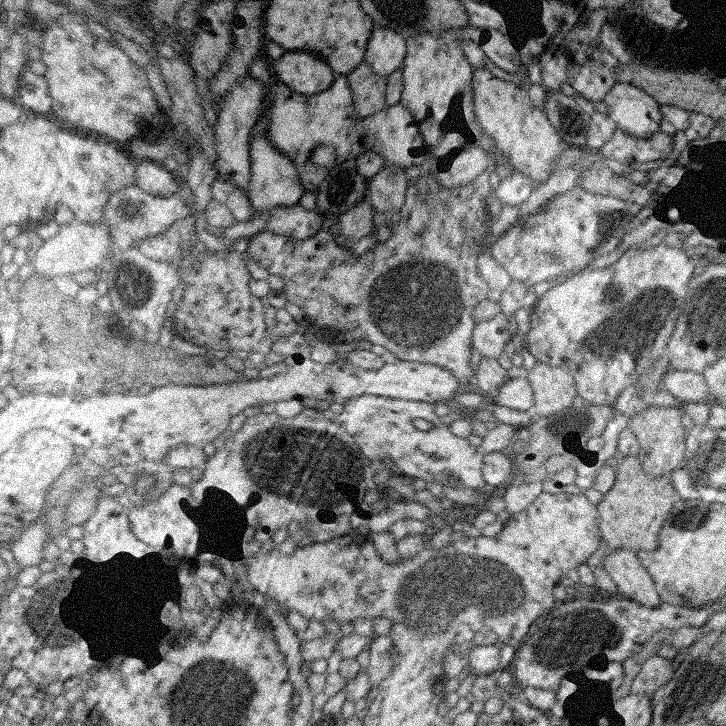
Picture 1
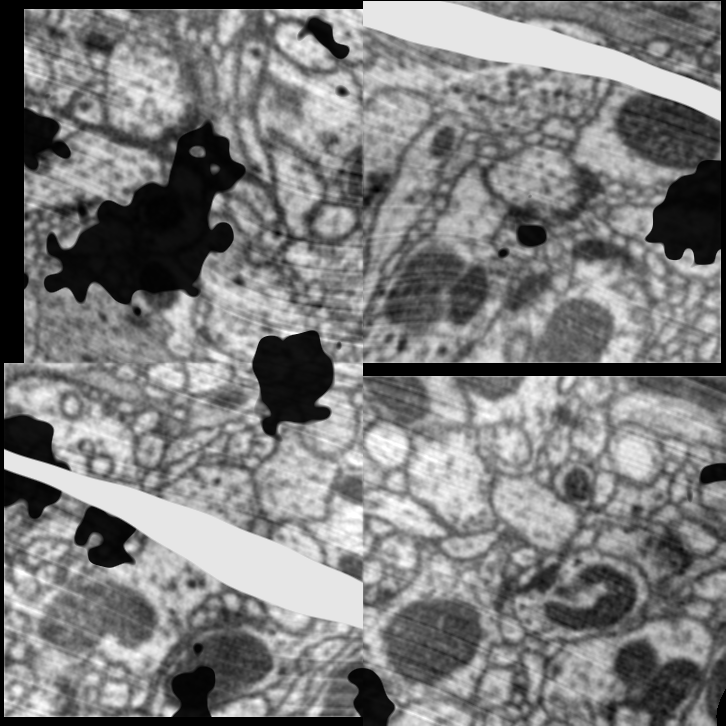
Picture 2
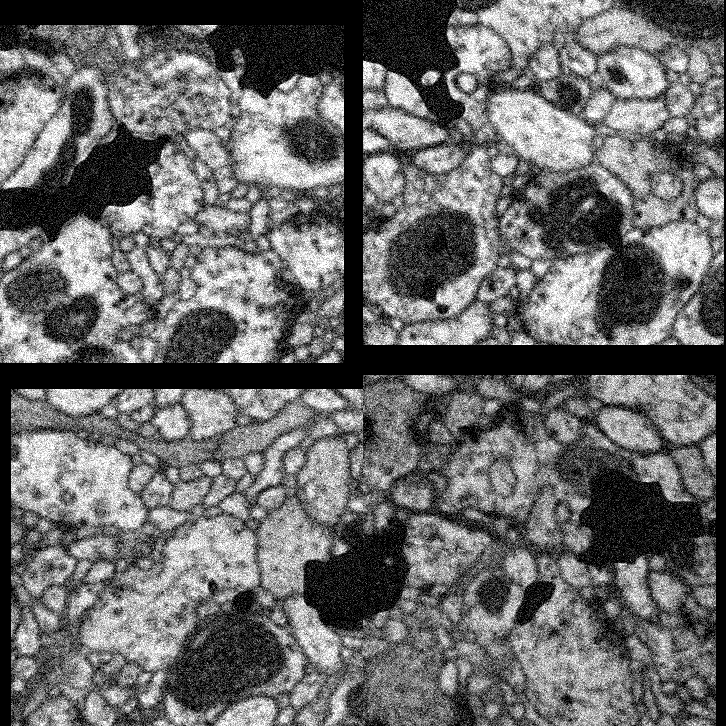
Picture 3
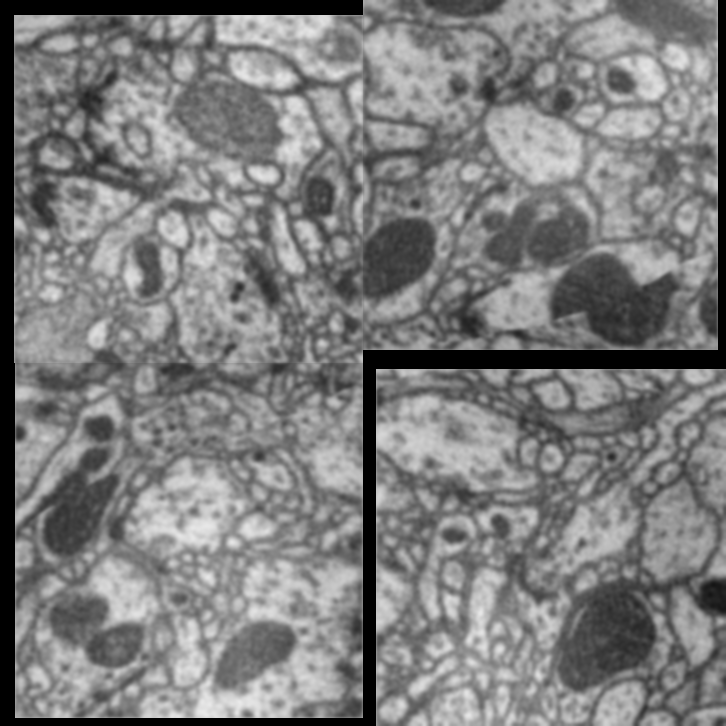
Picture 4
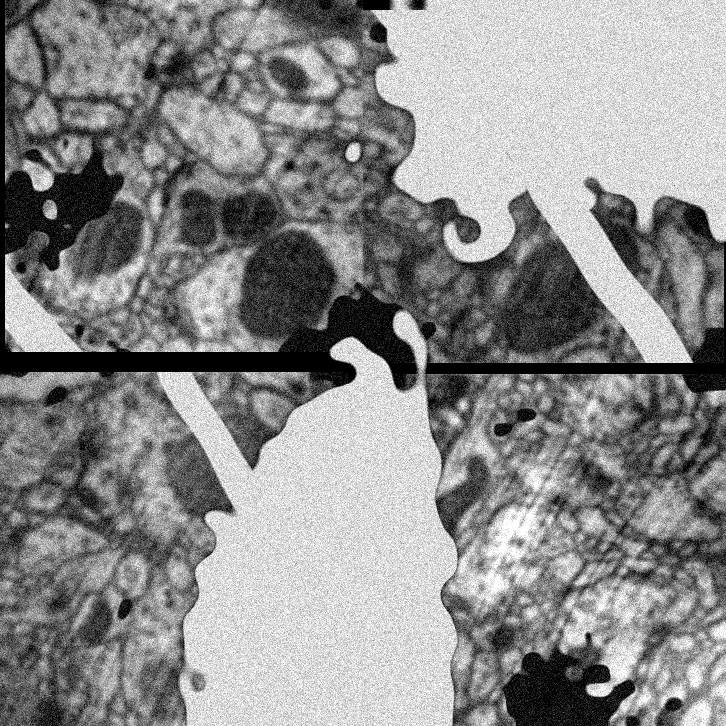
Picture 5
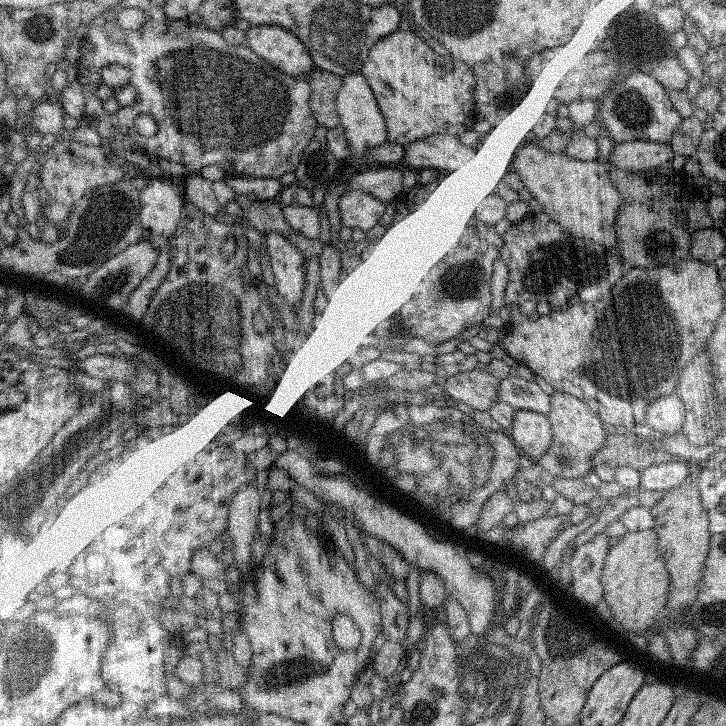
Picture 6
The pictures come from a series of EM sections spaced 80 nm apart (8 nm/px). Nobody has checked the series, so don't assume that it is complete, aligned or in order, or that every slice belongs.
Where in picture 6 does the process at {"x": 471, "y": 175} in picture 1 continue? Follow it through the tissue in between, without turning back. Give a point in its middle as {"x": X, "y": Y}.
{"x": 388, "y": 185}

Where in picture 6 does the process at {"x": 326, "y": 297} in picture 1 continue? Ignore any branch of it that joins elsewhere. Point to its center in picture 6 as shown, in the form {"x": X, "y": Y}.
{"x": 447, "y": 296}

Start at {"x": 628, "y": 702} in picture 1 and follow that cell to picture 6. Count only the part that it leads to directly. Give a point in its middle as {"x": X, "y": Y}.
{"x": 647, "y": 710}

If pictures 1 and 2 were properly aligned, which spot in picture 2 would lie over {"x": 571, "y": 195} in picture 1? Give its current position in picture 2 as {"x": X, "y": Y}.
{"x": 583, "y": 558}

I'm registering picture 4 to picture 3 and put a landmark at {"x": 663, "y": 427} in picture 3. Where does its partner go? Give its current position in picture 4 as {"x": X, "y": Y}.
{"x": 299, "y": 66}

